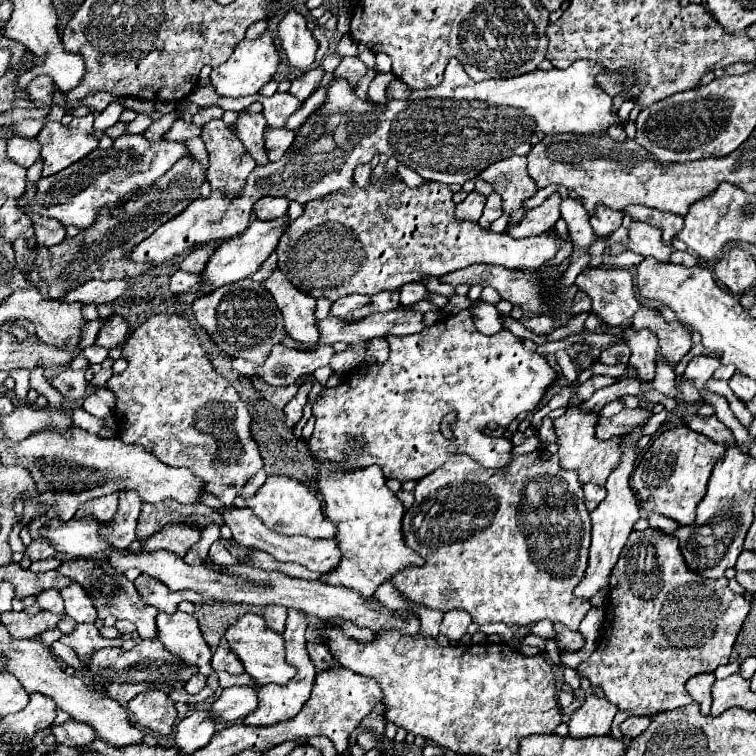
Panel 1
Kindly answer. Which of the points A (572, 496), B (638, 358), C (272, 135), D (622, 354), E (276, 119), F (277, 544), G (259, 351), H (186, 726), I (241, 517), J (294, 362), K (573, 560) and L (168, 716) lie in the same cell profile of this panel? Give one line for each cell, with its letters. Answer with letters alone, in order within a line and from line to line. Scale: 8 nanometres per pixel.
A K
B
C
D
E
F I
G
H
J
L

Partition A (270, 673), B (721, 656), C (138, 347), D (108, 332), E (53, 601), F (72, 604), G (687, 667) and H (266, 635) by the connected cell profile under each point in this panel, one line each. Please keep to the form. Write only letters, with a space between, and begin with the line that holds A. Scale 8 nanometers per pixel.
A H
B G
C
D
E
F

